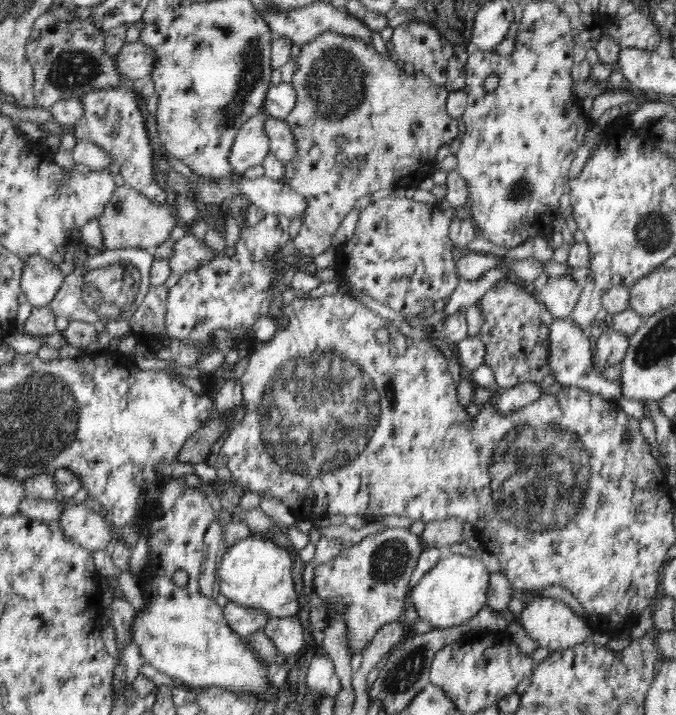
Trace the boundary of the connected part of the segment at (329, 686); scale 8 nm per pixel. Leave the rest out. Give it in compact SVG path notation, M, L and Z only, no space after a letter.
M326 654L311 655L308 663L310 667L306 671L307 678L305 680L309 691L336 697L342 691L343 686L342 683L340 683L340 678L338 674L336 674L334 664L331 662L329 656L326 656Z

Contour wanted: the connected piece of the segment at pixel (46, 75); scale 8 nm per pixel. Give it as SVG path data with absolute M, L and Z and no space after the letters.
M44 12L34 21L26 40L26 58L33 70L35 104L43 109L50 109L64 98L80 99L93 90L116 89L122 84L115 58L104 51L104 32L88 20L62 21Z

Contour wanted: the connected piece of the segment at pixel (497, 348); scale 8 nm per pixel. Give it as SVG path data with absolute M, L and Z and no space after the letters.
M512 277L498 283L478 300L484 324L478 337L486 347L484 364L492 367L497 386L509 389L523 382L539 383L552 374L550 367L549 328L553 316L528 286Z

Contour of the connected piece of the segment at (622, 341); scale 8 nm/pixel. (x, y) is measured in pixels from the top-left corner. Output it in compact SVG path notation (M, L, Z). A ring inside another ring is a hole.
M612 328L603 332L596 341L593 341L593 366L606 368L615 364L620 365L628 350L628 338L629 336Z

